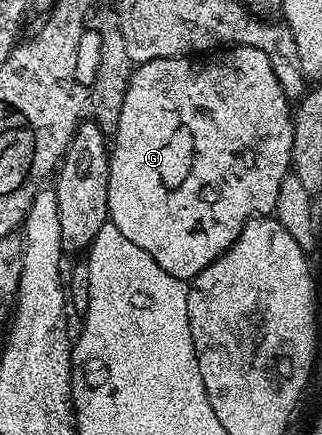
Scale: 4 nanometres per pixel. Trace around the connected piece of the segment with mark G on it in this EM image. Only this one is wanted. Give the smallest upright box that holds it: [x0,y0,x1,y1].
[107,45,293,283]

